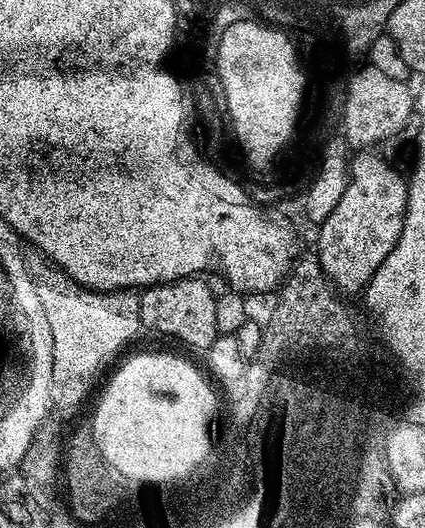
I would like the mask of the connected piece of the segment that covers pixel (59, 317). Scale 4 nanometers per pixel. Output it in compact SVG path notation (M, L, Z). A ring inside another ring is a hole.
M39 251L25 252L24 258L34 283L34 292L38 294L42 312L46 314L46 323L50 323L52 406L71 408L74 405L80 409L88 392L95 387L96 380L105 376L104 368L108 364L111 366L125 352L123 349L142 333L140 293L126 289L101 293L99 289L88 289L67 277Z

